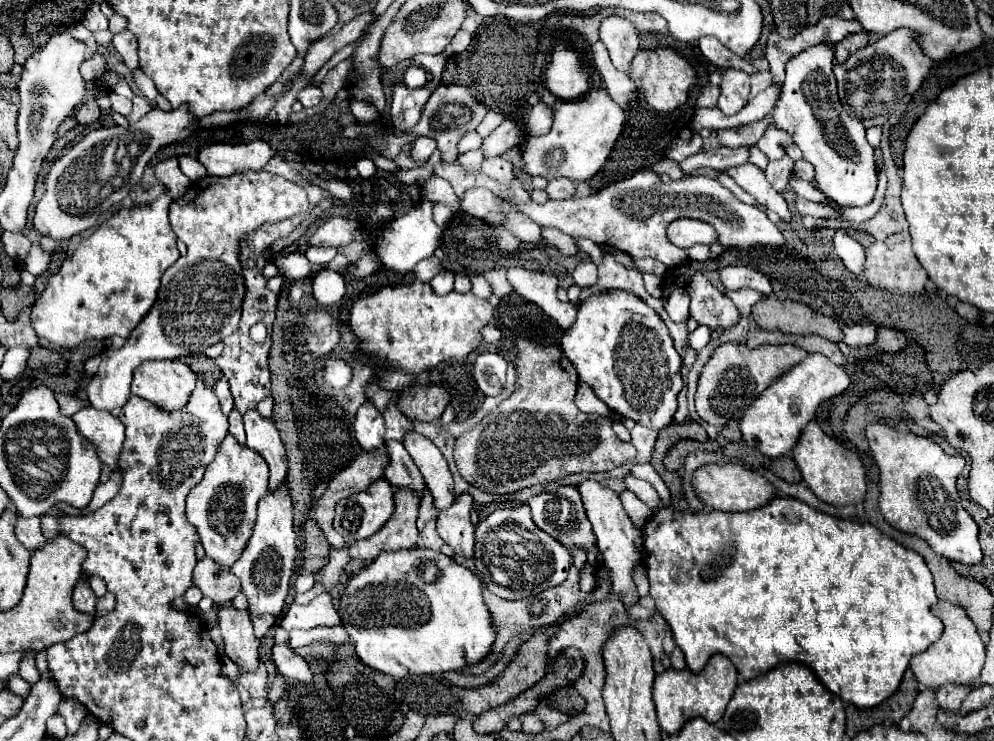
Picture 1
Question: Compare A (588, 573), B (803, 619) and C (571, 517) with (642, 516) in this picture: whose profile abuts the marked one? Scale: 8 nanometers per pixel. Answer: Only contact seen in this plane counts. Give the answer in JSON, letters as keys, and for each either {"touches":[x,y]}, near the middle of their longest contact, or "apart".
{"A":"apart","B":{"touches":[649,520]},"C":"apart"}

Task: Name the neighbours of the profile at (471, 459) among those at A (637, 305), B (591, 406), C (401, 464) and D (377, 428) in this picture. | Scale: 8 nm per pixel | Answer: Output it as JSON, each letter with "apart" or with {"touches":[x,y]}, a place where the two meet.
{"A":{"touches":[570,361]},"B":{"touches":[582,411]},"C":"apart","D":"apart"}

